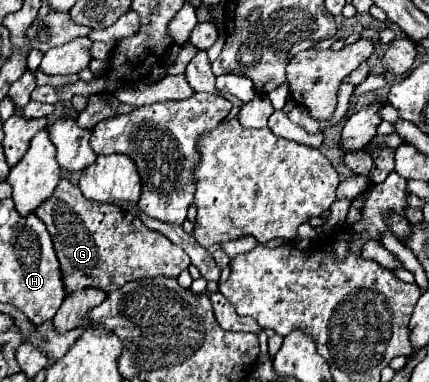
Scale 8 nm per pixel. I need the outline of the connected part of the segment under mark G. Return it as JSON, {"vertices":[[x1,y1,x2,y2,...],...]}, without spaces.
{"vertices":[[67,178,59,182,55,194,35,214,53,238,65,296,83,288,99,288,109,294,125,282,143,278,177,278,191,264,181,246,159,232,151,232,137,216,131,216,115,204,97,204,83,198,79,186]]}

